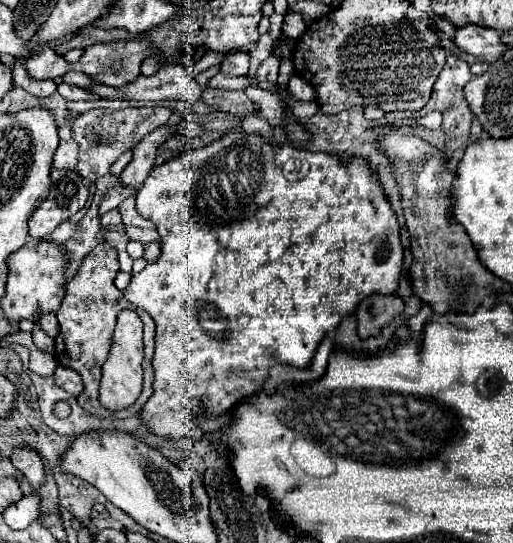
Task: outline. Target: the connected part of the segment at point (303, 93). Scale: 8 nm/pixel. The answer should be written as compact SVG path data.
M294 75L294 77L290 79L290 83L288 83L288 93L290 93L290 97L292 97L294 101L312 101L312 99L316 97L314 87L312 87L306 79L302 79L300 75Z

